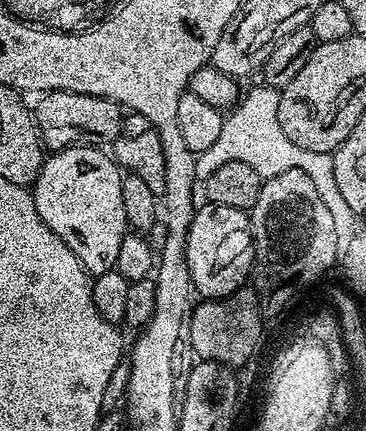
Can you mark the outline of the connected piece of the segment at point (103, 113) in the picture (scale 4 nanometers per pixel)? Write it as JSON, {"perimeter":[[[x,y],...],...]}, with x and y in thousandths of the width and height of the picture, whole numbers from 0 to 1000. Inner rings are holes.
{"perimeter":[[[137,211],[107,223],[93,239],[98,297],[109,304],[109,327],[128,348],[164,350],[169,343],[221,336],[295,336],[314,329],[336,295],[339,258],[328,241],[306,230],[262,225],[251,218],[219,218],[199,211]]]}

